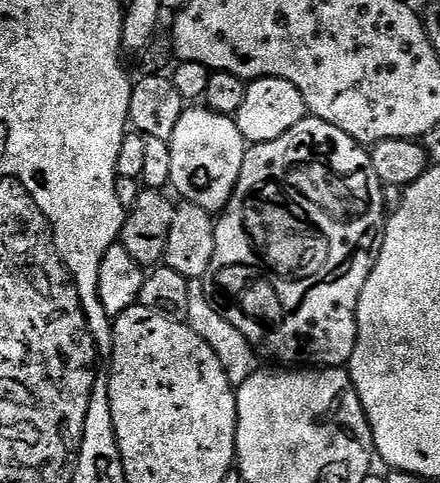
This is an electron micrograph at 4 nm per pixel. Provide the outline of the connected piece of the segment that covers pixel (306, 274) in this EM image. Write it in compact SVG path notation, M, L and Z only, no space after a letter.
M317 118L304 119L281 140L254 146L247 151L234 197L214 226L218 247L216 260L220 265L217 269L218 292L222 295L222 315L236 326L236 330L240 330L240 334L244 334L244 338L248 338L248 342L263 357L271 356L272 359L279 360L282 363L279 365L282 366L317 366L324 369L349 365L354 348L358 344L358 300L362 297L362 287L369 282L378 264L382 245L388 235L386 200L382 197L382 191L384 185L370 161L370 152L363 145L357 144L351 136L344 134L344 130L336 130L336 126Z

